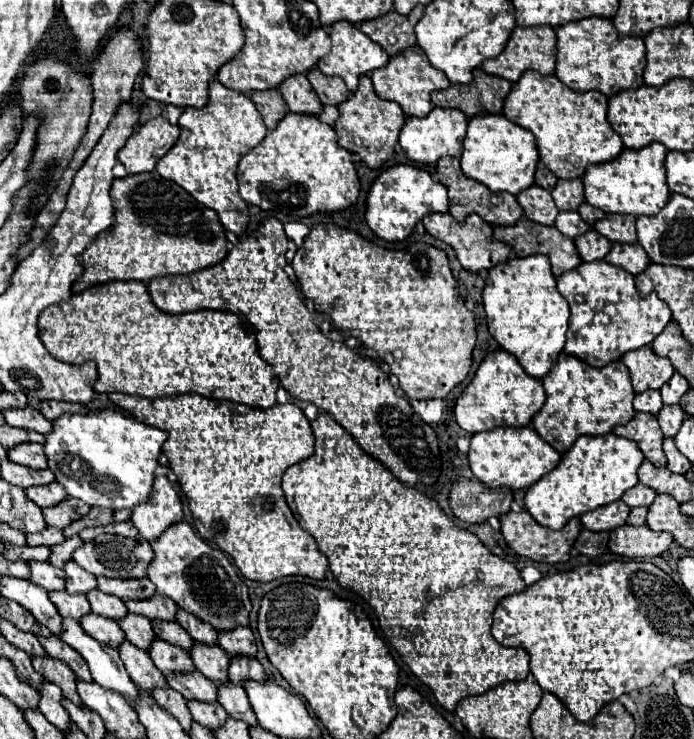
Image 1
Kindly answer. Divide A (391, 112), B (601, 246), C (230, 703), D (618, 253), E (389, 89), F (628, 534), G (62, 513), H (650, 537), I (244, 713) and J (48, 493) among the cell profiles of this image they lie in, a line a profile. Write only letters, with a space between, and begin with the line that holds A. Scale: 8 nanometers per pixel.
A
B
C I
D
E
F H
G
J

